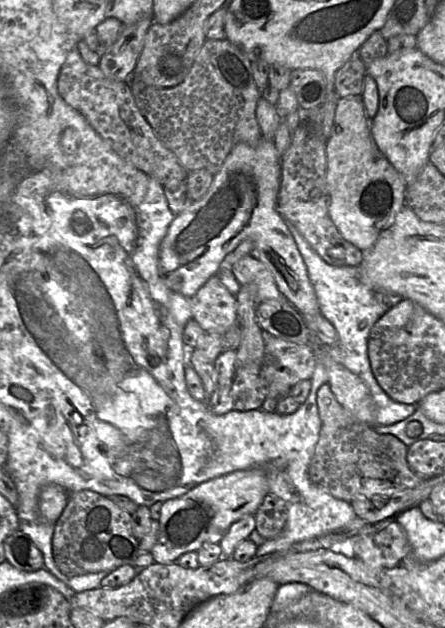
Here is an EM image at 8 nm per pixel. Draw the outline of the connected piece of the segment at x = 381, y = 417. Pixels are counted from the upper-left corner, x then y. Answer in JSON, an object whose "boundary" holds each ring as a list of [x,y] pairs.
{"boundary":[[[369,364],[369,370],[364,371],[364,376],[362,376],[360,373],[356,371],[351,372],[357,375],[359,378],[361,378],[370,390],[371,396],[373,398],[376,407],[375,425],[392,425],[398,423],[414,414],[414,412],[417,410],[418,407],[416,404],[400,403],[390,398],[388,394],[381,388],[376,378],[374,377],[371,369],[371,364]]]}

